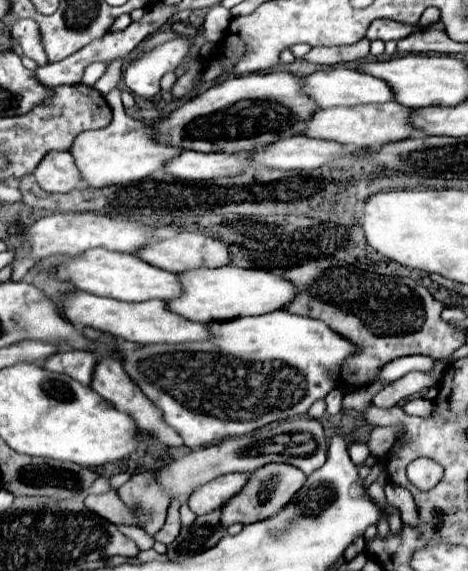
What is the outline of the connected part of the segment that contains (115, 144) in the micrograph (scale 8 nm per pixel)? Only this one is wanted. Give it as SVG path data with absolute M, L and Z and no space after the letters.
M113 89L107 97L107 101L113 101L113 121L99 131L83 131L73 139L73 145L69 153L73 153L75 165L81 175L81 183L87 187L109 187L109 185L121 185L129 181L143 179L151 175L153 171L161 169L165 161L175 157L181 149L157 145L149 133L149 127L145 127L141 121L131 119L121 103L121 91Z

